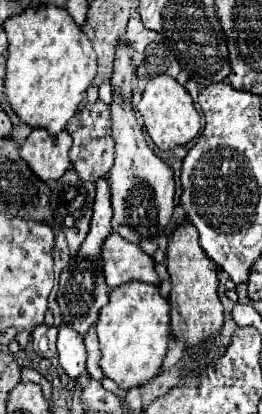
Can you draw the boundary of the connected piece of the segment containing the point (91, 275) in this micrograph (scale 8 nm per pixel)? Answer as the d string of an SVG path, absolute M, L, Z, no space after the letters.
M106 179L96 181L96 201L94 201L94 215L90 223L88 237L84 239L78 255L68 263L60 275L60 289L58 289L58 303L62 311L62 321L70 327L74 327L80 335L86 335L88 327L98 319L98 311L108 303L106 283L102 275L102 263L100 263L100 245L110 235L112 227L112 209L110 209L110 187Z

